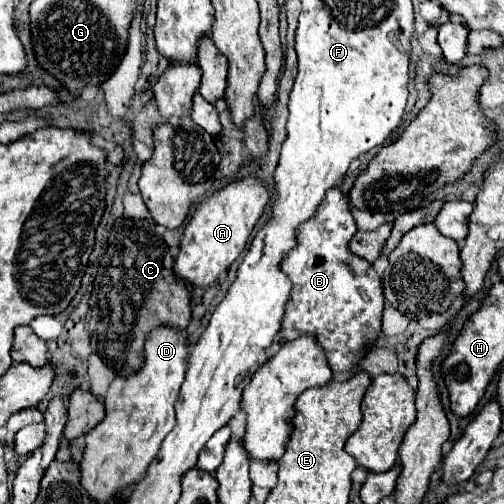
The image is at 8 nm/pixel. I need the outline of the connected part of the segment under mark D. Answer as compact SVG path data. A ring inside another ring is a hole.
M155 327L145 341L145 361L141 369L127 377L115 377L103 399L105 419L87 433L87 447L81 461L81 485L91 499L105 503L115 491L143 477L147 465L155 459L161 441L175 425L173 405L185 381L189 365L189 335L181 329Z

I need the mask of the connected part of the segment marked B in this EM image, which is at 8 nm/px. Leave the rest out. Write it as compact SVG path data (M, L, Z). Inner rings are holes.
M333 187L325 193L325 199L319 203L315 217L301 223L295 231L295 247L287 251L281 259L281 271L291 279L291 297L285 305L285 315L281 323L281 341L291 341L301 335L313 335L317 345L327 357L331 371L351 371L363 359L373 341L381 333L381 315L385 307L385 297L381 293L381 279L375 273L373 265L349 251L349 241L357 233L355 219L347 207L347 199L339 187Z

